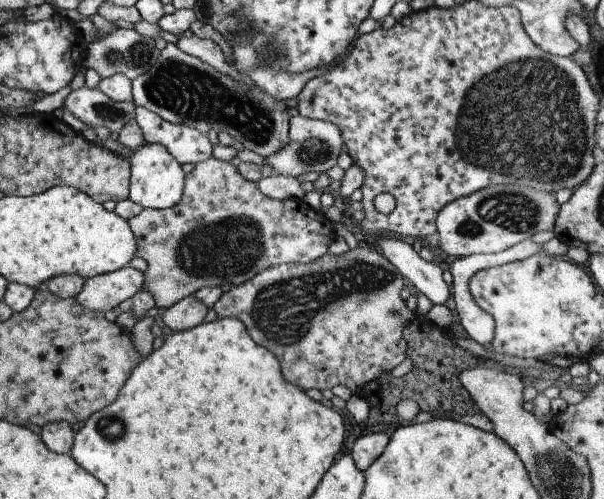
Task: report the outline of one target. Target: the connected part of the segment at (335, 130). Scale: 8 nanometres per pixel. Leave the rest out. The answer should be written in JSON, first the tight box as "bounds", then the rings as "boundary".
{"bounds":[263,112,344,178],"boundary":[[[293,112],[288,117],[287,143],[277,153],[263,160],[271,165],[272,173],[294,178],[308,171],[321,174],[336,164],[339,153],[344,150],[343,145],[340,129],[334,123],[309,119]]]}

